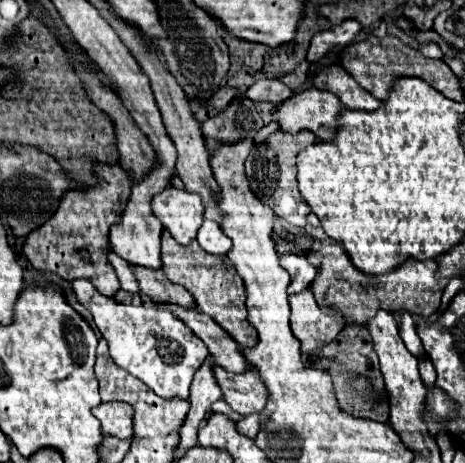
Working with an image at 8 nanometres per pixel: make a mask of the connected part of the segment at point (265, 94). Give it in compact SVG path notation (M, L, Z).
M272 77L272 79L260 79L256 85L250 85L246 95L252 101L280 103L280 101L284 101L284 99L288 99L292 95L292 89L286 87L278 77Z

